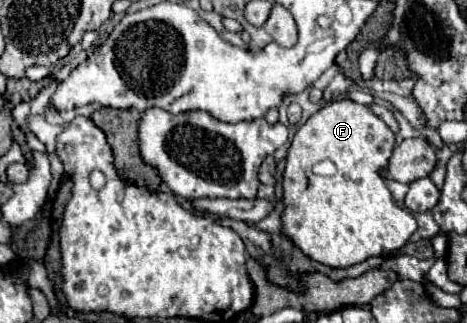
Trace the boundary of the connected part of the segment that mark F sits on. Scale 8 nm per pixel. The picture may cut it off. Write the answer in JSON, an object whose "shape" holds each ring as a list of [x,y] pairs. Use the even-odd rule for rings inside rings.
{"shape":[[[343,99],[343,101],[333,101],[323,109],[319,109],[295,133],[285,157],[287,159],[283,171],[285,209],[281,213],[281,223],[283,223],[281,233],[289,237],[295,243],[295,247],[299,247],[309,259],[333,269],[347,269],[369,257],[381,257],[387,255],[387,251],[395,251],[395,247],[403,247],[415,233],[417,221],[407,209],[399,207],[391,199],[385,179],[381,177],[381,171],[387,167],[393,149],[395,149],[393,131],[379,117],[375,117],[365,105],[353,103],[351,99]],[[323,159],[331,159],[337,165],[337,173],[333,177],[321,177],[311,173],[311,165]]]}

